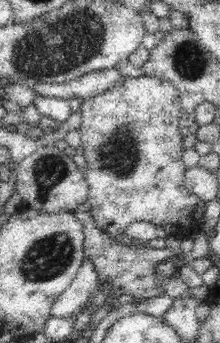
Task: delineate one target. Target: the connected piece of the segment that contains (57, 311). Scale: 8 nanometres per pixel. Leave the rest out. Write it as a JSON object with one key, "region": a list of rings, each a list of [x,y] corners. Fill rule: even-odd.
{"region":[[[84,258],[79,274],[76,274],[72,285],[55,301],[51,308],[51,316],[65,317],[78,314],[88,305],[88,298],[98,286],[98,273],[91,262]]]}

